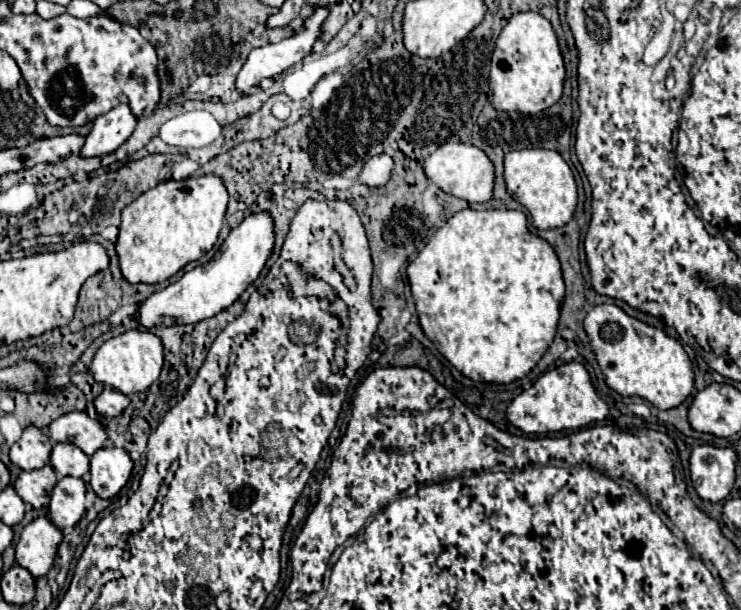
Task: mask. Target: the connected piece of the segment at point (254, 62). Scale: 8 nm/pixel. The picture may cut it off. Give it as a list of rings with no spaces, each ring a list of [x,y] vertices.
[[[316,8],[316,12],[304,22],[304,28],[302,28],[296,36],[290,36],[290,38],[286,38],[286,40],[282,40],[282,42],[278,42],[278,44],[268,44],[268,46],[262,46],[262,48],[254,48],[254,50],[250,52],[246,64],[242,66],[238,78],[236,78],[236,88],[238,88],[242,94],[246,94],[250,88],[258,86],[264,78],[274,78],[274,76],[282,74],[286,68],[290,68],[290,66],[302,62],[302,60],[310,54],[314,42],[318,40],[320,24],[324,22],[326,16],[328,16],[328,10],[326,10],[326,8]]]

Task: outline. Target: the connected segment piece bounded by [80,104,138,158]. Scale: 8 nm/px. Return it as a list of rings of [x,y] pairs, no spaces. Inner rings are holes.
[[[120,104],[120,106],[112,108],[110,112],[98,116],[94,120],[90,134],[86,136],[80,156],[84,156],[84,158],[106,156],[106,154],[118,150],[118,146],[122,146],[134,132],[136,122],[138,122],[136,116],[130,112],[130,108],[126,104]]]

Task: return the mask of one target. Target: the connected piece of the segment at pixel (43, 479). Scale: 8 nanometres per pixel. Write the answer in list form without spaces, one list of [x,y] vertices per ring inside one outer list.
[[[44,466],[38,470],[30,470],[30,472],[20,472],[20,476],[16,478],[14,490],[16,494],[30,504],[32,508],[44,508],[50,502],[50,492],[54,488],[54,484],[58,482],[56,472],[52,466]]]

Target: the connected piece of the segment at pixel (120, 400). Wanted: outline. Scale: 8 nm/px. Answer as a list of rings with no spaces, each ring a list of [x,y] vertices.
[[[106,386],[106,388],[104,388],[104,392],[94,400],[96,412],[98,412],[100,416],[104,416],[106,420],[120,416],[128,404],[130,404],[128,396],[120,394],[120,392],[116,392],[116,390],[108,388],[108,386]]]

